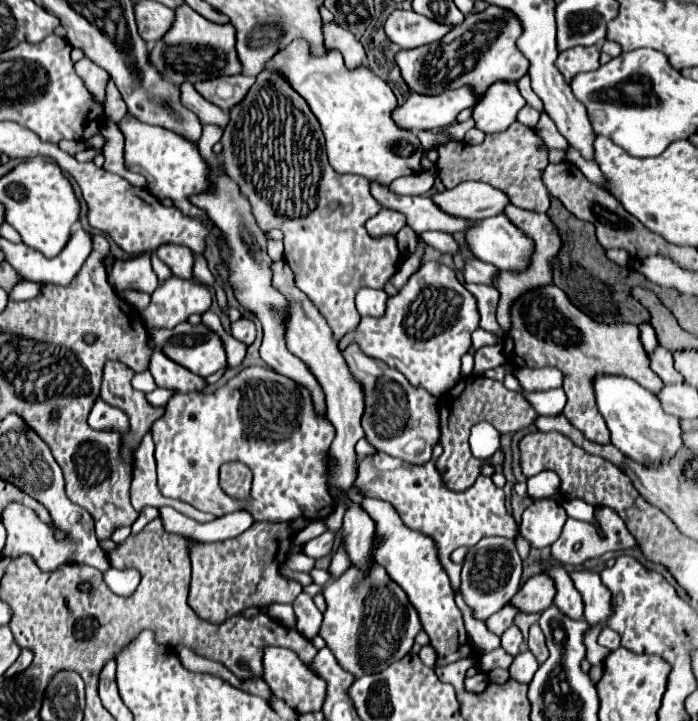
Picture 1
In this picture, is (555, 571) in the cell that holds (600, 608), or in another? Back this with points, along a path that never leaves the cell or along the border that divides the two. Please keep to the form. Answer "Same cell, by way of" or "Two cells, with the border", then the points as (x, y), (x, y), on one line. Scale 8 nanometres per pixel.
Two cells, with the border (569, 573), (576, 590), (582, 595), (584, 603), (583, 620)

